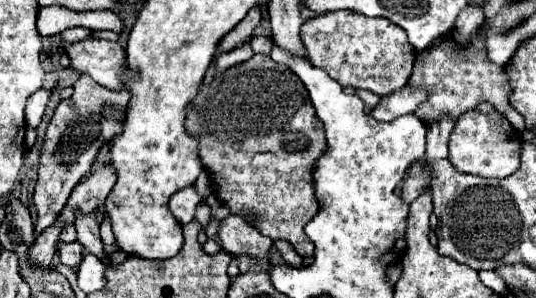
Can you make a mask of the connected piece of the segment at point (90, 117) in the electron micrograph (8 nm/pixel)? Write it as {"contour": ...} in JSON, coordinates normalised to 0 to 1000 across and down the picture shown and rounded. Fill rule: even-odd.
{"contour":[[[151,252],[136,285],[132,332],[110,346],[103,386],[88,419],[73,527],[73,601],[65,628],[73,775],[88,768],[110,728],[136,628],[166,581],[188,487],[203,480],[215,453],[226,446],[237,346],[237,305],[207,305],[200,292],[188,292],[166,252]]]}

